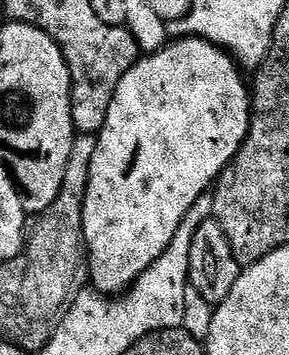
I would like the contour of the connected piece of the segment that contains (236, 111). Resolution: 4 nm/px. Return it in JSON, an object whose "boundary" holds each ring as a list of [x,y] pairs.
{"boundary":[[[179,37],[174,41],[168,42],[162,50],[144,54],[120,77],[103,128],[97,133],[96,145],[90,152],[91,168],[88,169],[85,178],[87,192],[84,195],[82,238],[88,242],[87,250],[90,252],[90,282],[94,286],[99,286],[98,290],[103,293],[126,292],[145,270],[144,264],[135,262],[138,259],[154,260],[171,243],[186,211],[197,201],[199,195],[206,192],[218,180],[224,169],[231,166],[239,153],[239,148],[247,140],[247,128],[251,126],[253,99],[249,94],[248,84],[247,87],[243,84],[244,72],[240,70],[235,60],[222,47],[216,47],[206,39]]]}

